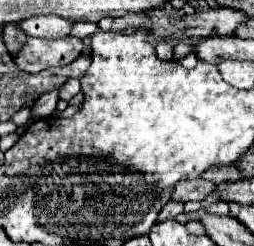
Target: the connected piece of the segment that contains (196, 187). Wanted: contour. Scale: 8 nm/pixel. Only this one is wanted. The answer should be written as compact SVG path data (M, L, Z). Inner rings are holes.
M201 177L191 179L191 181L179 181L179 185L175 185L173 193L171 193L171 201L203 201L211 191L213 191L215 183L205 181Z

